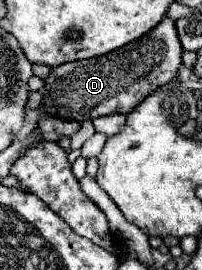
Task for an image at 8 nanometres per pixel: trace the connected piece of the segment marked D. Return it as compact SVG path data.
M166 16L154 30L136 42L92 60L66 62L50 70L44 80L42 108L46 116L62 120L92 120L94 116L130 114L142 100L158 88L170 84L182 66L182 46L174 22Z

